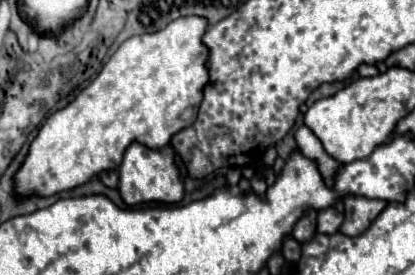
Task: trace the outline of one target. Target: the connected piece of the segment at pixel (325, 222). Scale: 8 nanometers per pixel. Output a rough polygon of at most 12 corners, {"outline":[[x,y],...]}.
{"outline":[[329,206],[317,214],[317,232],[333,234],[343,214]]}

